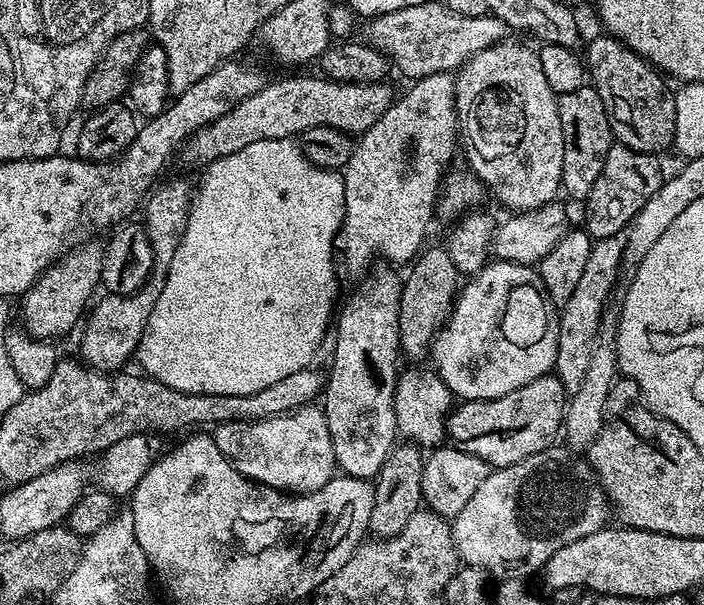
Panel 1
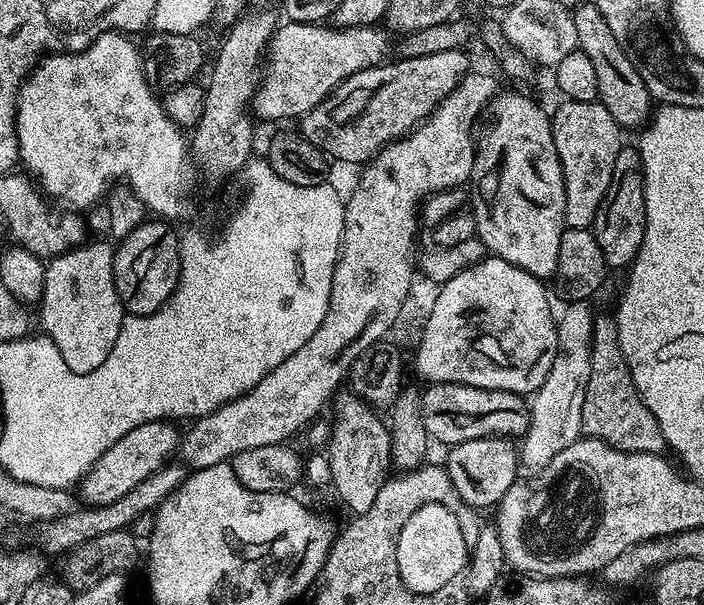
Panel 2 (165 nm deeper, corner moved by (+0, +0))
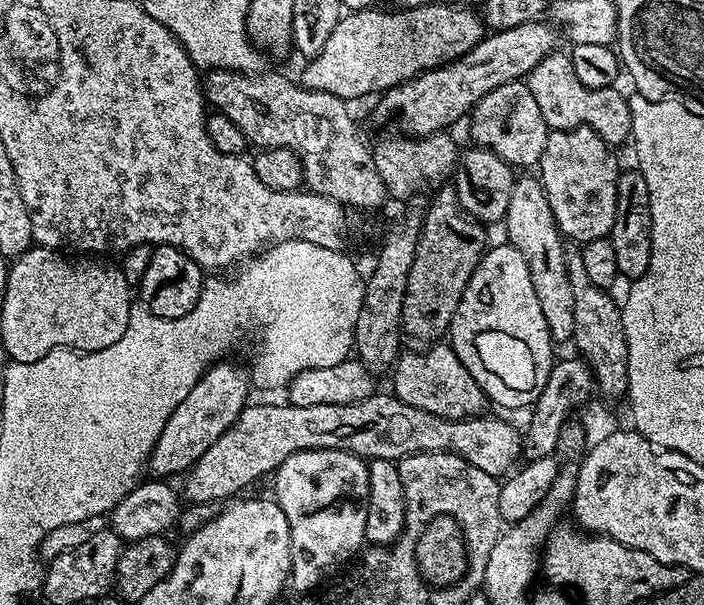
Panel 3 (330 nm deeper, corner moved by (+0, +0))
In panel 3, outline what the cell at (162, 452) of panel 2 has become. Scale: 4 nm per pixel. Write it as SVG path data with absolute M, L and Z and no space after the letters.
M217 362L212 365L211 368L208 369L207 372L204 373L203 376L200 377L200 381L196 383L194 386L194 390L190 390L190 394L186 394L186 398L182 398L182 402L177 406L175 410L170 414L170 418L166 422L166 426L162 430L162 434L158 438L158 442L156 443L155 450L152 452L152 459L150 461L151 471L156 471L155 474L160 478L172 478L170 476L174 475L175 472L181 472L181 474L187 473L189 469L191 469L193 464L198 462L198 458L202 456L202 454L206 454L206 450L210 450L210 446L214 446L214 442L218 442L218 438L222 438L222 434L226 434L226 430L230 430L230 426L234 426L234 422L240 417L242 414L242 410L249 403L250 397L248 397L248 378L250 380L250 372L247 367L239 368L236 364L226 364L227 362Z

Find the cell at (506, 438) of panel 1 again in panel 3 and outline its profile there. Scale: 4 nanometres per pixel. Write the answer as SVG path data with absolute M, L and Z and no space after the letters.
M437 342L431 347L424 350L416 350L420 352L408 352L399 357L394 365L392 376L391 391L402 401L410 406L418 406L418 410L426 410L430 414L438 414L447 420L466 420L473 416L482 416L489 411L490 401L478 386L478 382L474 382L474 378L466 370L466 366L462 366L462 362L458 358L458 354L447 343Z

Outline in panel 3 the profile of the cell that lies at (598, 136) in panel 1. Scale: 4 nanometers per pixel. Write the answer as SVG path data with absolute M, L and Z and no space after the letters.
M588 127L549 131L546 138L546 150L542 150L538 165L538 179L550 202L554 222L560 227L561 237L567 238L573 245L607 240L612 235L616 217L616 187L621 173L621 169L616 168L612 152L610 145Z

